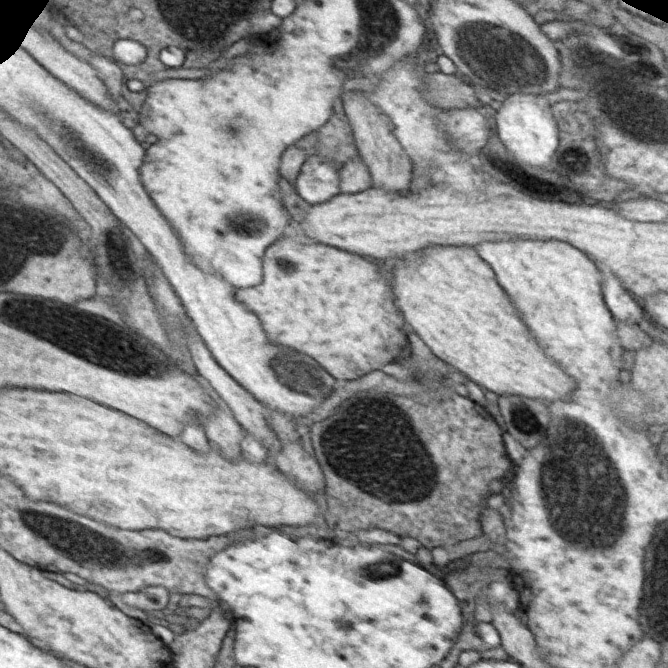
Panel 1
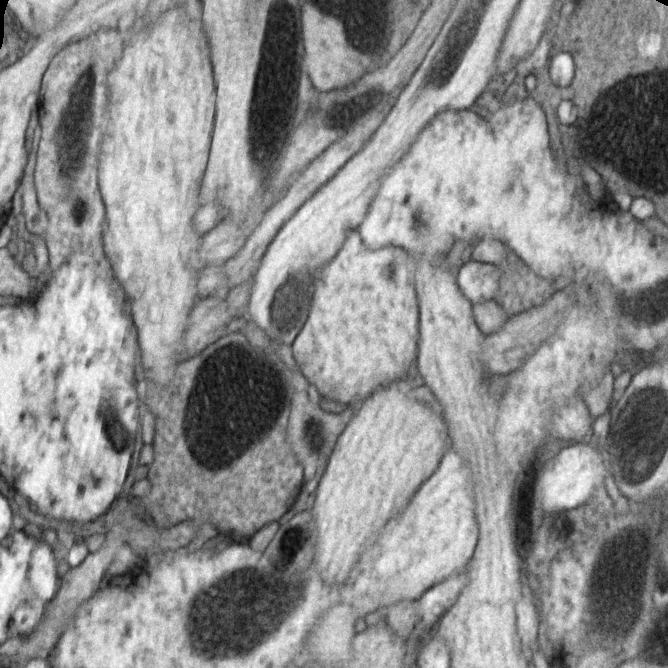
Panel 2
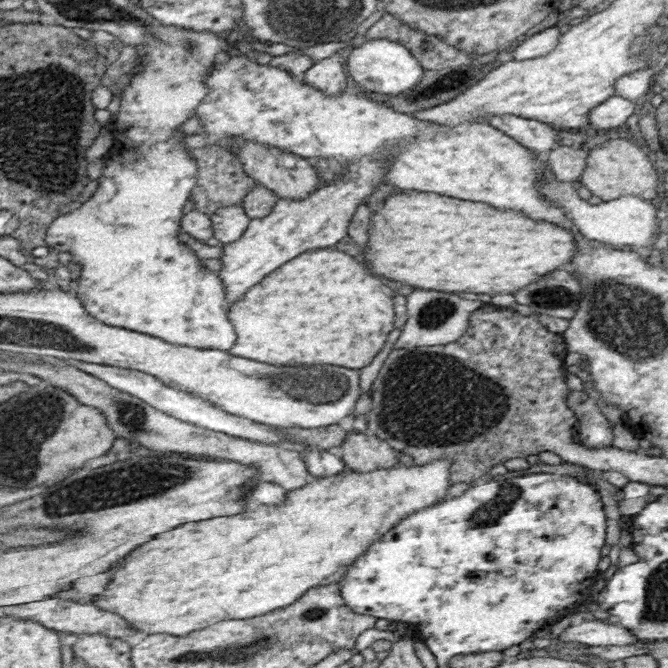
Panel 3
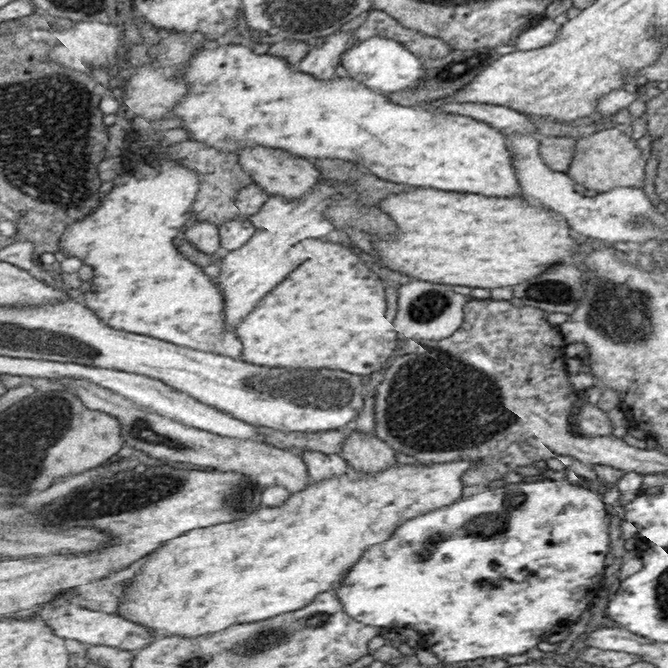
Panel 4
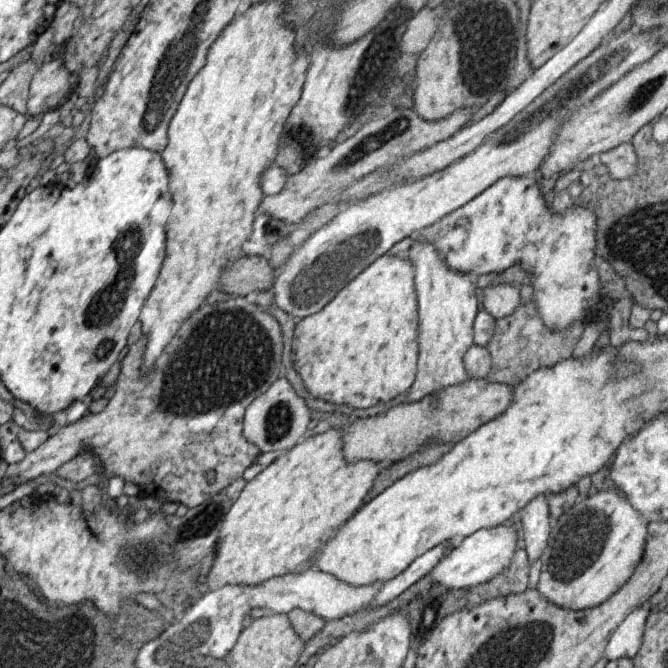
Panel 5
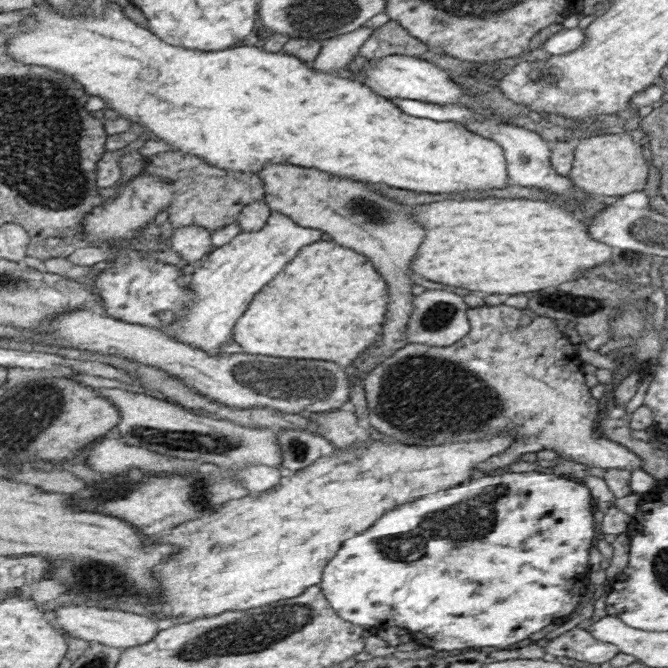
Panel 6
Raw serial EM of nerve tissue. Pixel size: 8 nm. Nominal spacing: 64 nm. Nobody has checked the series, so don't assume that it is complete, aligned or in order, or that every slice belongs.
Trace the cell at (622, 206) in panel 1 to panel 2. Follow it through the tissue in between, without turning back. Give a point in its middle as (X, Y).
(528, 623)

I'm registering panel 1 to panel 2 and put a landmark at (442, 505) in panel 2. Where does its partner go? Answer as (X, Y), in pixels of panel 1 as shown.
(526, 268)

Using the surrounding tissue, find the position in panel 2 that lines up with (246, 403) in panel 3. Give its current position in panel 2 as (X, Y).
(303, 227)

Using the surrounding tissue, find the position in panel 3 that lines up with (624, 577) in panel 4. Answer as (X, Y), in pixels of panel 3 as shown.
(616, 570)

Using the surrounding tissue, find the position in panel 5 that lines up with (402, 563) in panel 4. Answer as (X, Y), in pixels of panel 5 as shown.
(131, 225)

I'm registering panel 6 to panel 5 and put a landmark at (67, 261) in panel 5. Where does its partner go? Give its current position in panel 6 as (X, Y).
(464, 578)

